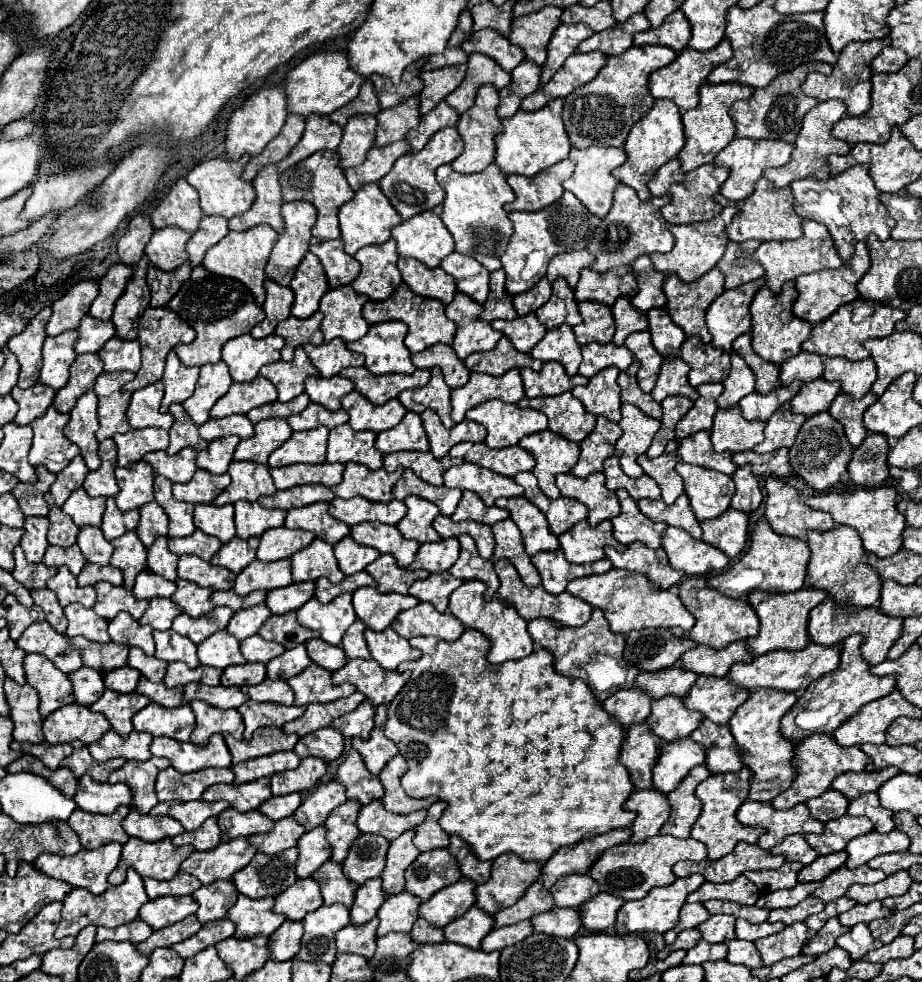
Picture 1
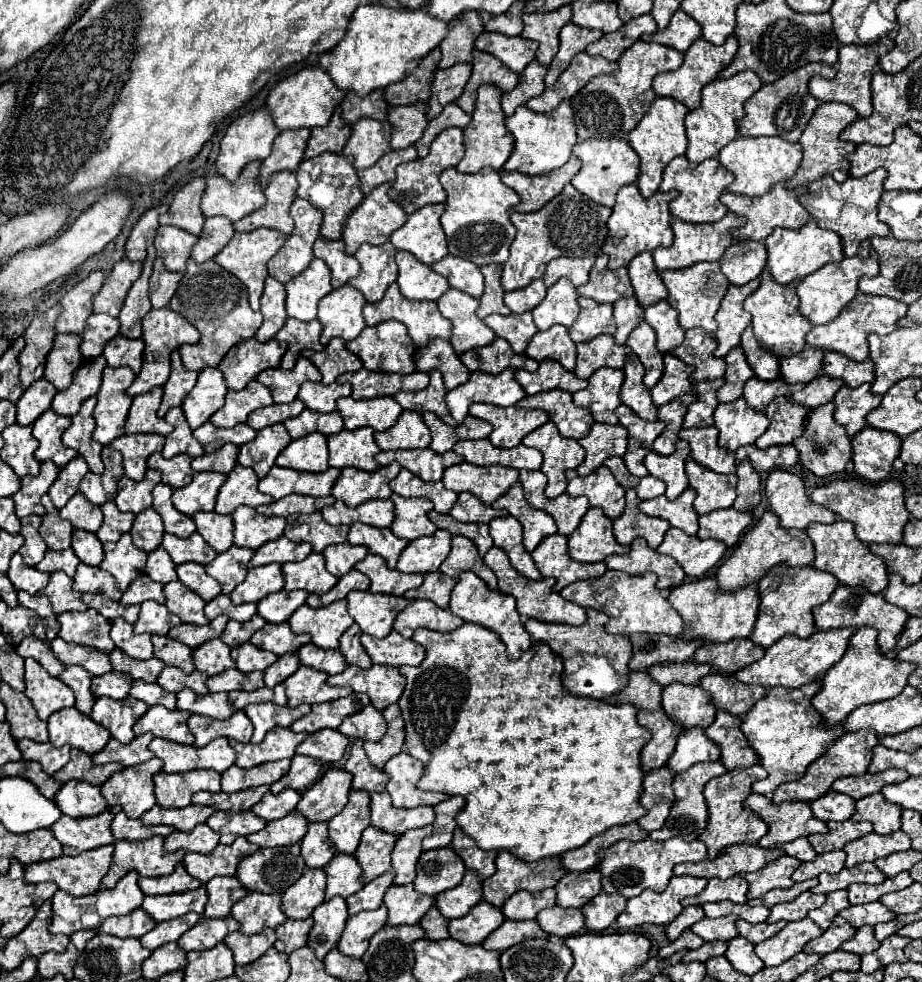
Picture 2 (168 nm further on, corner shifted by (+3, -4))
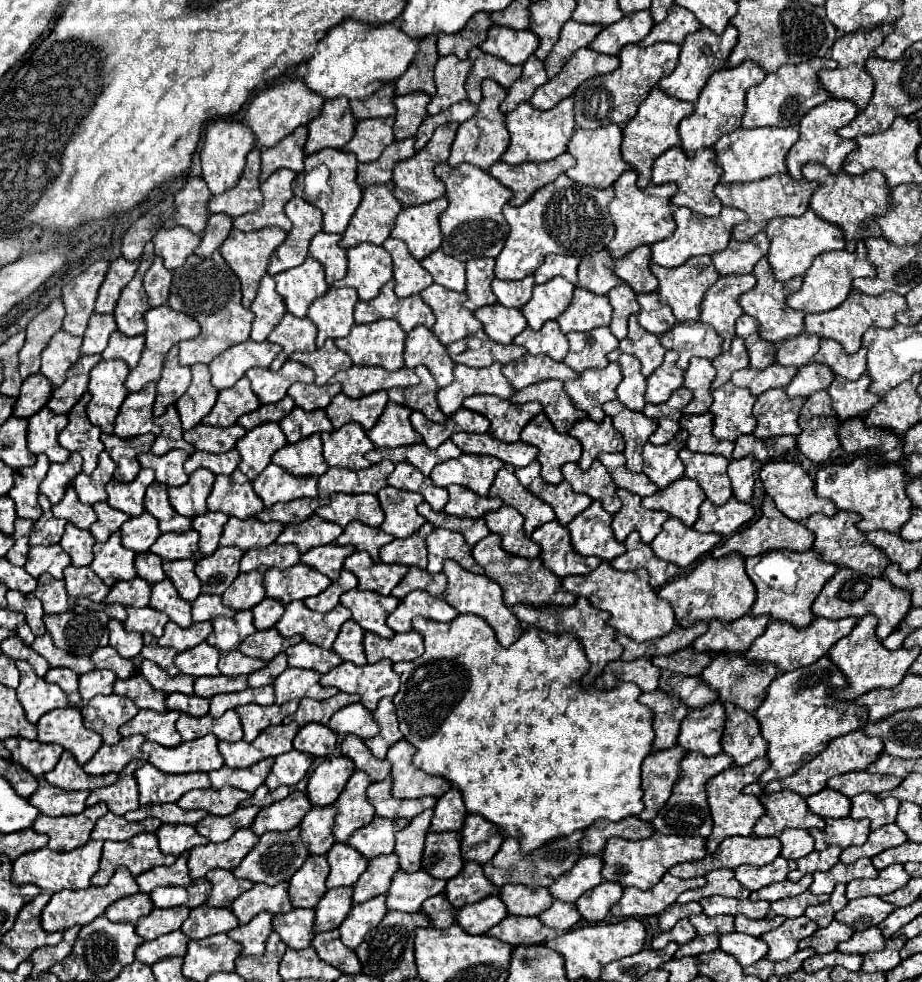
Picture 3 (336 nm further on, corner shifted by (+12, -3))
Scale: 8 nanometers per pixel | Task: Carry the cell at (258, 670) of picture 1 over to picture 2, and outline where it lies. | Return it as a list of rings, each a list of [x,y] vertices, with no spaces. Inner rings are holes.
[[[231,668],[229,672],[217,674],[207,680],[209,692],[231,692],[231,690],[257,690],[263,688],[263,672],[239,672]]]

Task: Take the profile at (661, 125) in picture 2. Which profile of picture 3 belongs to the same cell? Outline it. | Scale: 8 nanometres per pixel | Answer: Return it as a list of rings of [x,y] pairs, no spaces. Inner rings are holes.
[[[654,87],[648,95],[646,101],[642,101],[638,113],[634,119],[622,129],[624,141],[622,141],[622,159],[638,173],[638,187],[646,189],[650,185],[650,175],[652,175],[652,165],[654,161],[668,149],[676,147],[680,143],[678,137],[678,123],[682,117],[688,117],[694,111],[694,105],[688,101],[678,101],[658,87]]]

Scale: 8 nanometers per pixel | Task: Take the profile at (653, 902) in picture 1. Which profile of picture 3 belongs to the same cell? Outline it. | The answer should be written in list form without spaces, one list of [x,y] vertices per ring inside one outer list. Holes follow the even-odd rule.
[[[666,873],[660,883],[656,883],[650,891],[642,891],[636,887],[626,887],[622,899],[612,907],[612,915],[616,919],[626,919],[626,917],[648,917],[648,915],[660,915],[666,911],[680,893],[696,887],[704,887],[706,879],[704,877],[694,877],[694,879],[678,879]]]

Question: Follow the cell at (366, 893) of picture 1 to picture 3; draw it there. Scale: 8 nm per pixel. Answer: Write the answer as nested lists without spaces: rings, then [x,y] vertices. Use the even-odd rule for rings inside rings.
[[[394,853],[368,861],[368,869],[362,873],[358,883],[354,883],[352,887],[354,905],[386,893],[390,887],[390,879],[396,871],[398,871],[398,857]]]

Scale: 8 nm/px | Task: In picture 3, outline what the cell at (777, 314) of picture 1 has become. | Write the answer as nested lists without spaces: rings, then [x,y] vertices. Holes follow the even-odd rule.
[[[760,259],[760,261],[756,263],[752,275],[756,277],[756,287],[740,297],[740,307],[744,309],[746,315],[756,317],[756,321],[760,323],[760,329],[758,329],[760,337],[762,337],[764,341],[774,343],[774,345],[778,345],[778,343],[782,343],[782,341],[786,341],[786,339],[798,337],[798,335],[804,331],[804,313],[790,309],[790,307],[786,305],[786,297],[788,297],[790,293],[794,293],[794,291],[802,285],[802,277],[792,277],[792,279],[788,279],[788,281],[784,281],[784,283],[782,283],[782,281],[776,281],[776,279],[772,277],[772,269],[770,269],[770,265],[768,265],[766,259]]]

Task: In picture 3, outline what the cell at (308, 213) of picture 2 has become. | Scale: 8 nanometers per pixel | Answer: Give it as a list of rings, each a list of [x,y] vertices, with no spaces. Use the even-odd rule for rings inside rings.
[[[292,197],[286,203],[286,217],[292,221],[292,231],[284,243],[270,257],[268,273],[278,275],[296,265],[302,265],[308,257],[308,245],[312,237],[322,229],[322,213],[302,197]]]

